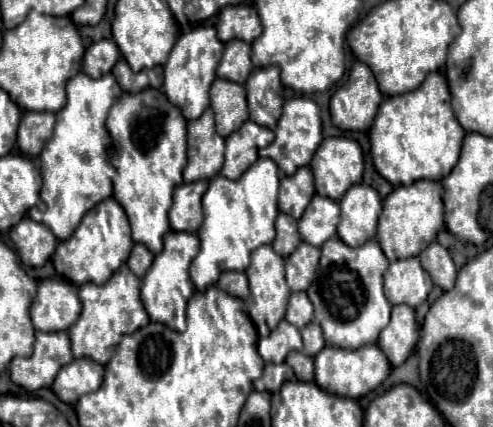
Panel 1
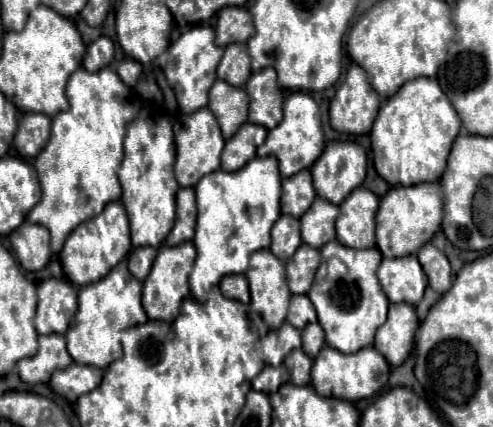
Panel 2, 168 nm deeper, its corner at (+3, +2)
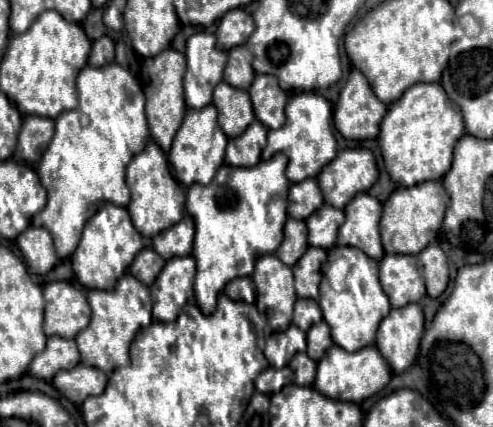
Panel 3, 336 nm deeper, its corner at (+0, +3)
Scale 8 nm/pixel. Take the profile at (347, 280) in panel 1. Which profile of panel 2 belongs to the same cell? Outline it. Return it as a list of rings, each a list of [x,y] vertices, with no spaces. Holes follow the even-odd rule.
[[[332,240],[320,248],[320,254],[322,254],[322,266],[316,272],[308,298],[312,300],[318,314],[318,322],[324,328],[326,344],[344,354],[352,354],[364,346],[372,346],[372,338],[378,326],[384,324],[384,318],[388,312],[388,298],[380,290],[380,282],[376,278],[376,270],[382,262],[380,250],[378,248],[354,250]],[[332,258],[344,264],[346,268],[344,274],[330,276],[328,264]]]

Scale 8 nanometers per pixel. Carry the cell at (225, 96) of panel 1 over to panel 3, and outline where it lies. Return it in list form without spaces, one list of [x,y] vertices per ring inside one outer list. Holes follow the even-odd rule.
[[[219,83],[213,91],[213,105],[219,109],[219,125],[227,137],[239,137],[253,121],[251,97],[243,89],[235,89],[227,83]]]

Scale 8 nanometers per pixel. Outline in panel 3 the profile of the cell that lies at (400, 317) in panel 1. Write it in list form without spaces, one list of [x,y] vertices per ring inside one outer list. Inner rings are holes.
[[[411,303],[403,309],[391,309],[377,329],[377,349],[391,365],[393,373],[403,373],[417,357],[419,341],[423,337],[423,309],[419,303]]]

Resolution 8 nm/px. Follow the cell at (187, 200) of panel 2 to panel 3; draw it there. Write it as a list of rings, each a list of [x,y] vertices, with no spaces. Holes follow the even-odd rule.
[[[185,215],[177,225],[169,227],[167,231],[161,231],[153,237],[153,249],[163,257],[187,257],[191,255],[195,235],[195,223],[191,221],[191,215]]]

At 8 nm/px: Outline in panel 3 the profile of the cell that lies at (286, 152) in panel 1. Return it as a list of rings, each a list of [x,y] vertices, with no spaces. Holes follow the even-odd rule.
[[[303,91],[295,97],[289,99],[287,103],[287,121],[281,129],[271,129],[267,133],[267,147],[263,149],[263,159],[271,159],[275,153],[283,153],[289,159],[287,165],[287,179],[291,183],[299,183],[307,177],[317,177],[321,173],[321,169],[335,159],[337,155],[337,141],[331,129],[331,103],[315,93],[315,91]]]

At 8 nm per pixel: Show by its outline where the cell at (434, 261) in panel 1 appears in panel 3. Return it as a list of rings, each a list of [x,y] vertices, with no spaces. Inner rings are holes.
[[[429,245],[417,257],[419,257],[419,269],[427,285],[427,295],[439,297],[447,289],[447,283],[449,283],[447,255],[441,251],[441,247]]]

